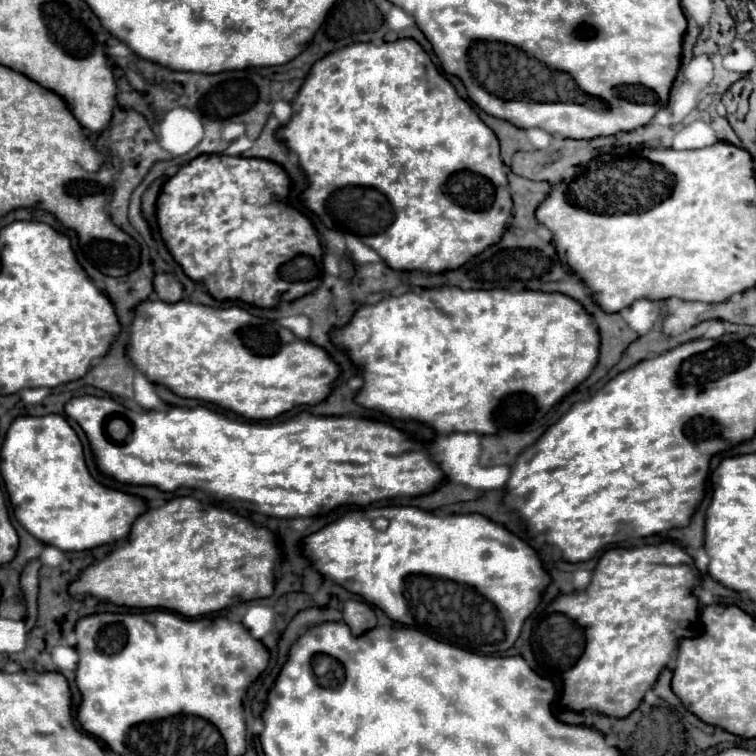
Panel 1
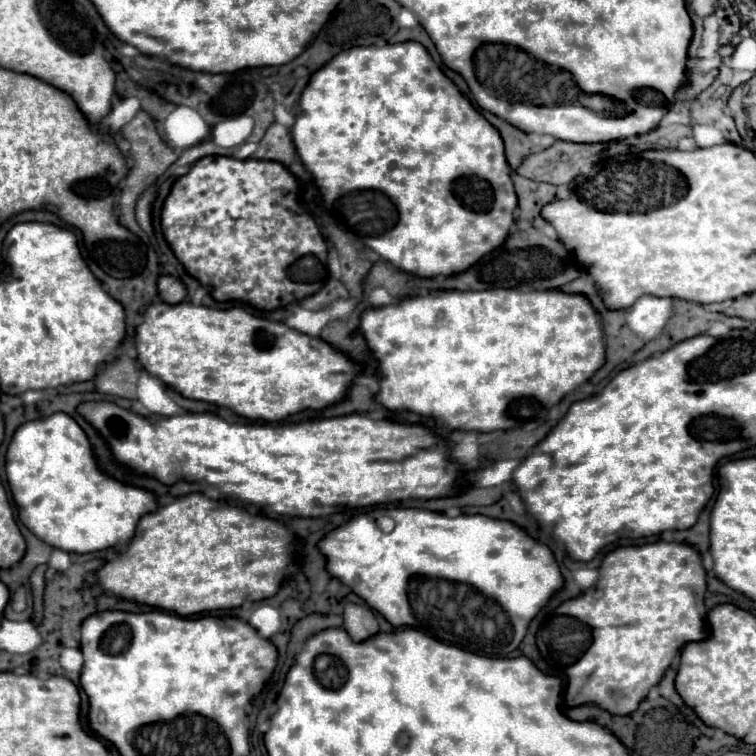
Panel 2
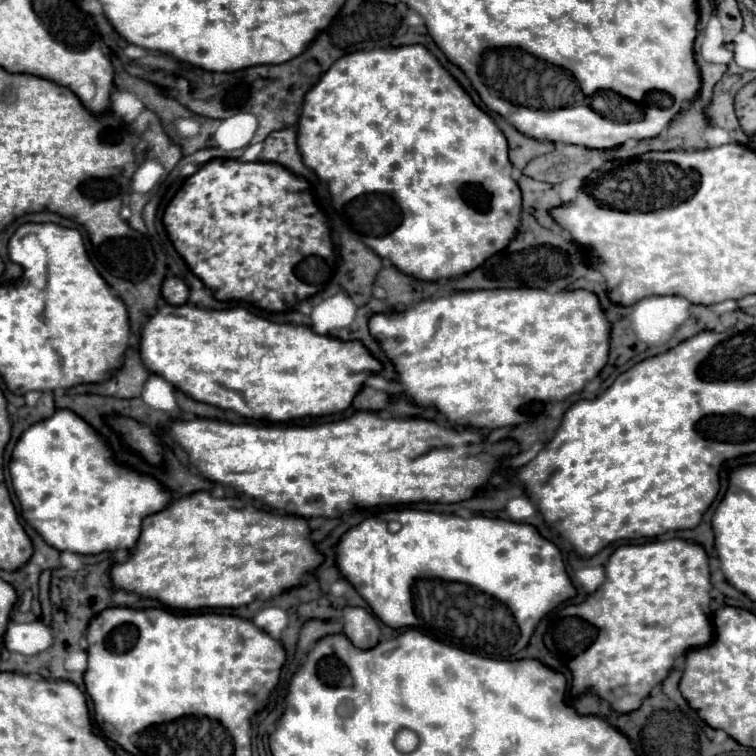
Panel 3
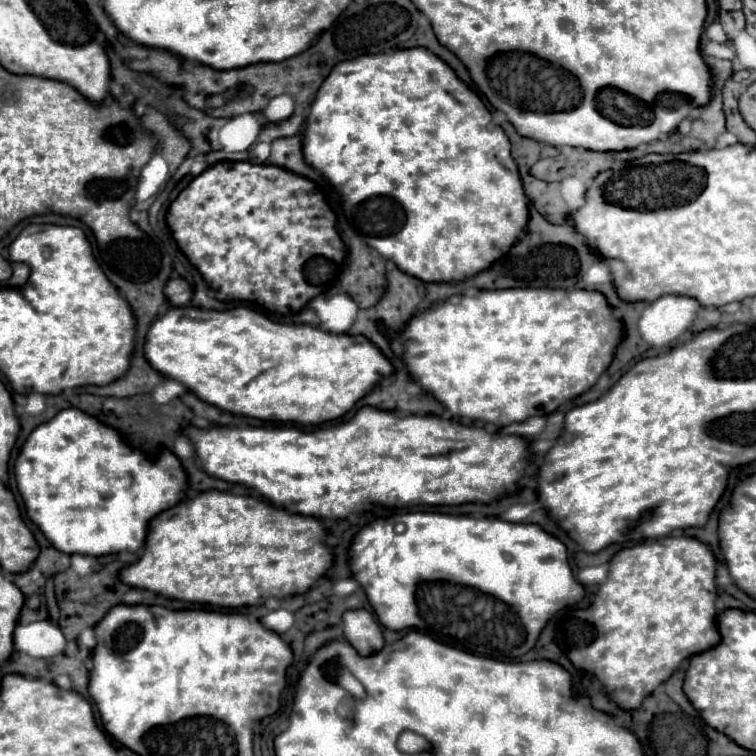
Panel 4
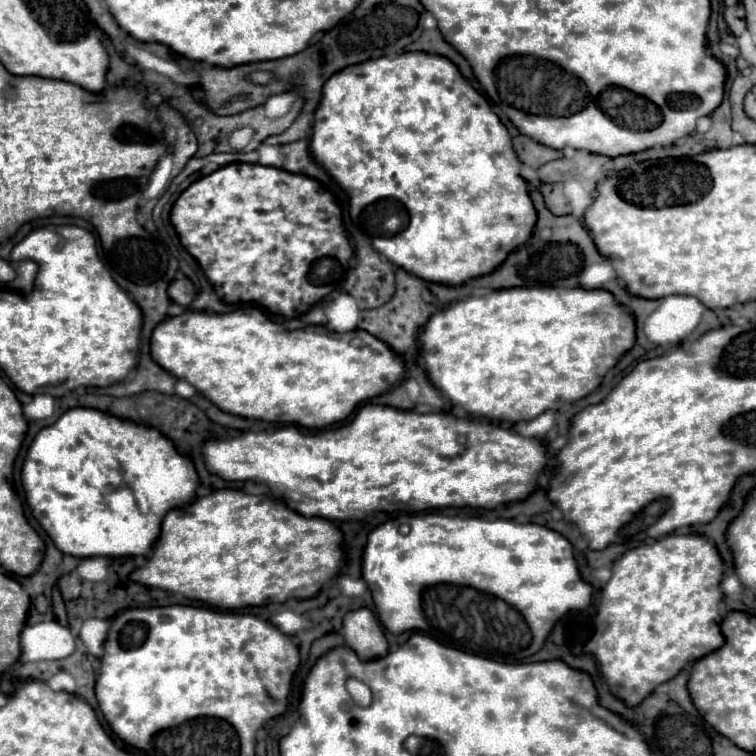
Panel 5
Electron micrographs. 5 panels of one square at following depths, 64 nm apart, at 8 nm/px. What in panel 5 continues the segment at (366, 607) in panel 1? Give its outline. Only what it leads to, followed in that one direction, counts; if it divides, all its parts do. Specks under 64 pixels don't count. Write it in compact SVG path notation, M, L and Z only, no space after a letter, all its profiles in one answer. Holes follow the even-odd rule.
M360 608L344 616L344 638L360 660L374 660L388 652L382 626L368 608Z

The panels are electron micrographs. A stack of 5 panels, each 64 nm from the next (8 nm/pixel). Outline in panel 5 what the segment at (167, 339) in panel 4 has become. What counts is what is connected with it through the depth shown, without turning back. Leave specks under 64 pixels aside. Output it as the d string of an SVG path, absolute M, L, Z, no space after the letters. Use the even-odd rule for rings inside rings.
M238 308L228 314L186 310L178 316L170 316L154 328L150 356L168 374L192 384L224 412L266 422L298 424L304 428L326 428L348 418L360 402L386 392L404 374L404 362L384 342L364 330L344 334L326 326L288 330L286 326L272 322L258 308Z

